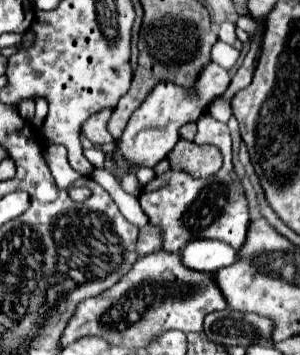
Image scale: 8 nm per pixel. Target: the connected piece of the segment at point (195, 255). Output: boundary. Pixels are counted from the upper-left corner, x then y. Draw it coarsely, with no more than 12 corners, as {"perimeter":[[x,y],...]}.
{"perimeter":[[221,240],[187,242],[187,268],[207,272],[235,264],[241,252]]}

